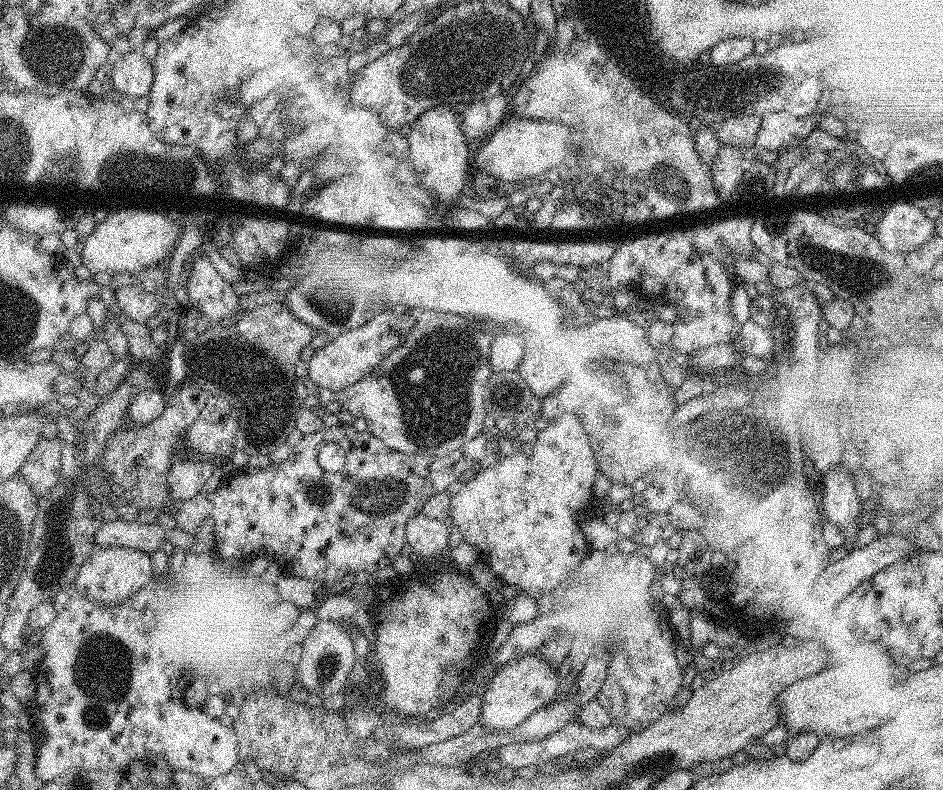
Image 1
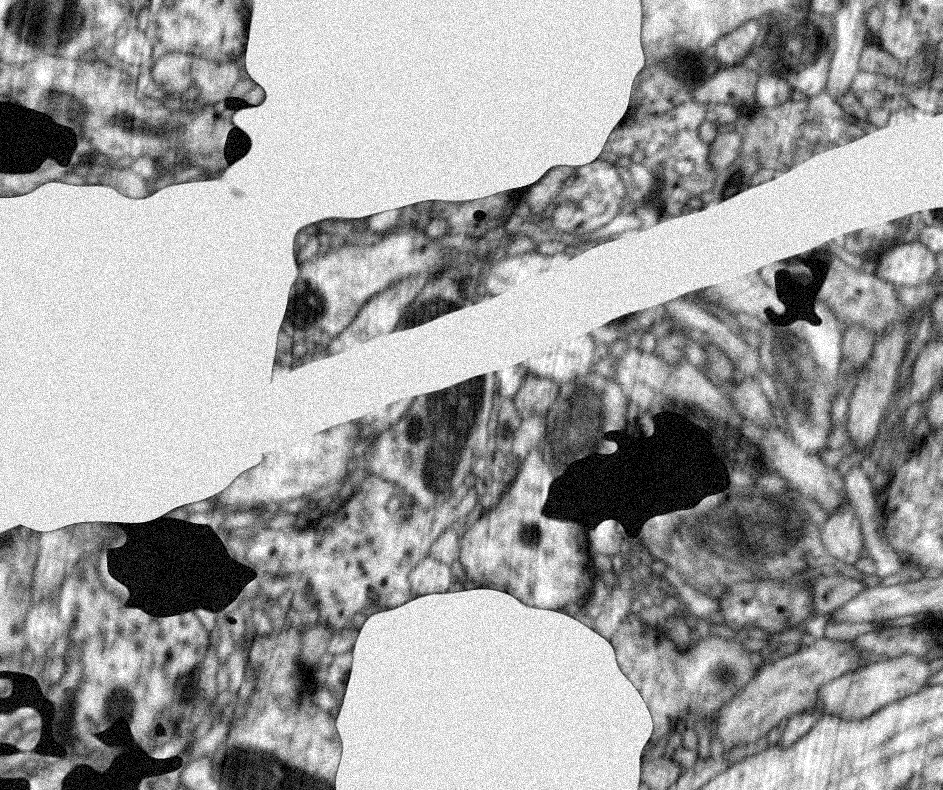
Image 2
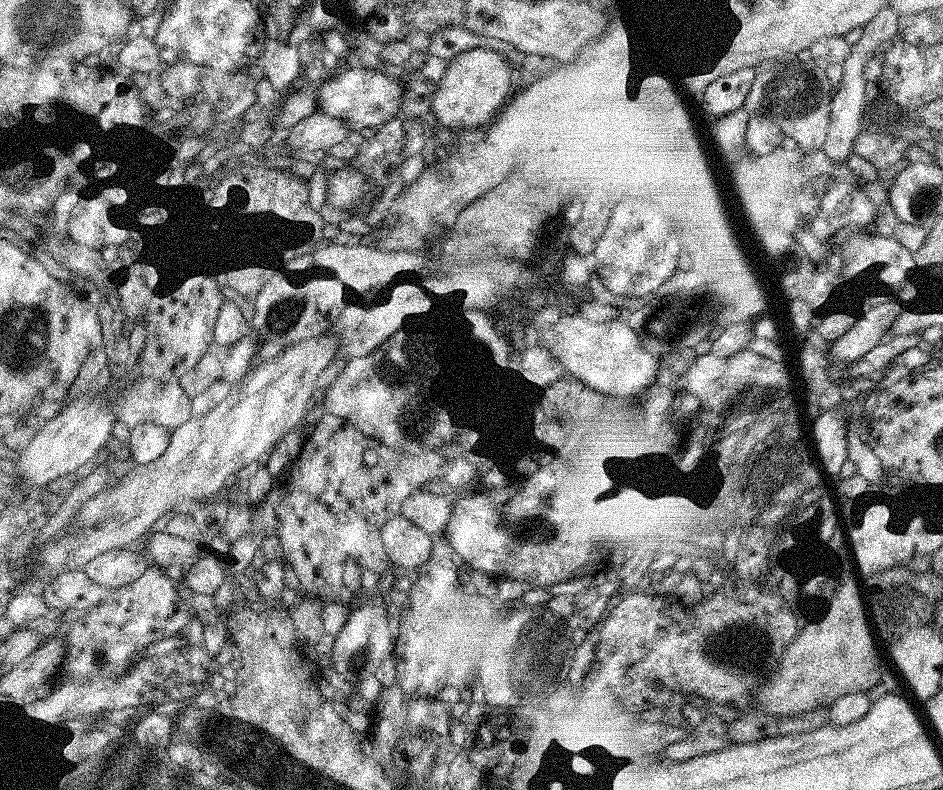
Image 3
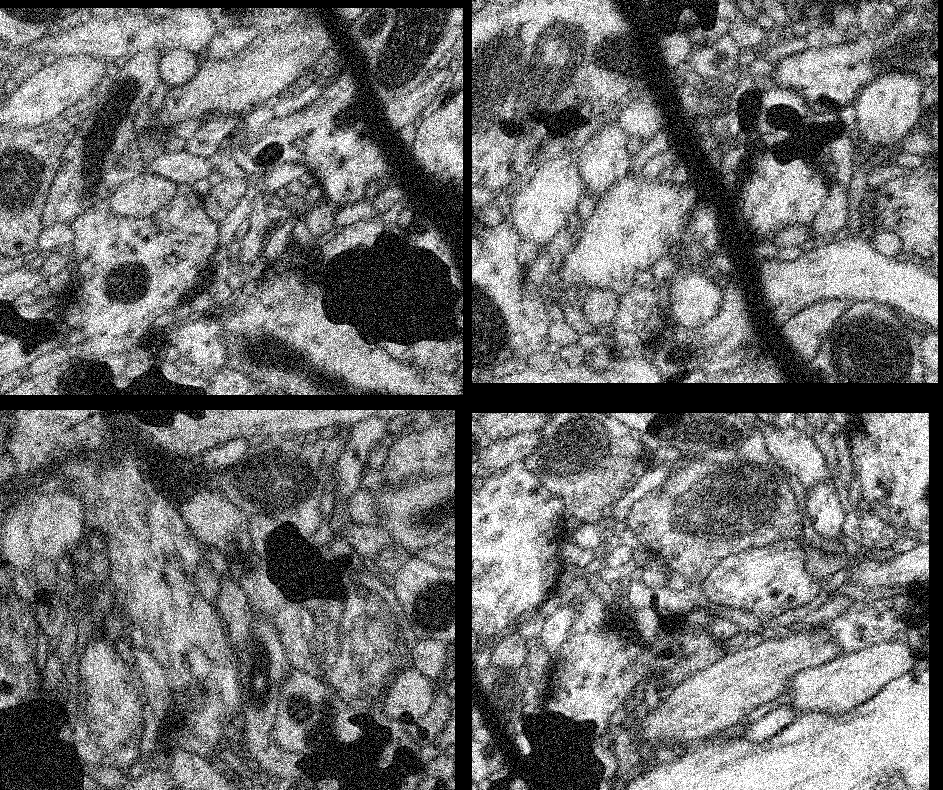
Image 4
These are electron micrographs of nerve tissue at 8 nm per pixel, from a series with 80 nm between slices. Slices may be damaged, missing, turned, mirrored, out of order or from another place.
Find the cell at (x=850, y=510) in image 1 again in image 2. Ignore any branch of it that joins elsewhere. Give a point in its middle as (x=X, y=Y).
(x=841, y=530)

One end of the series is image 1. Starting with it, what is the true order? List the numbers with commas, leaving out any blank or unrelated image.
1, 4, 2, 3

